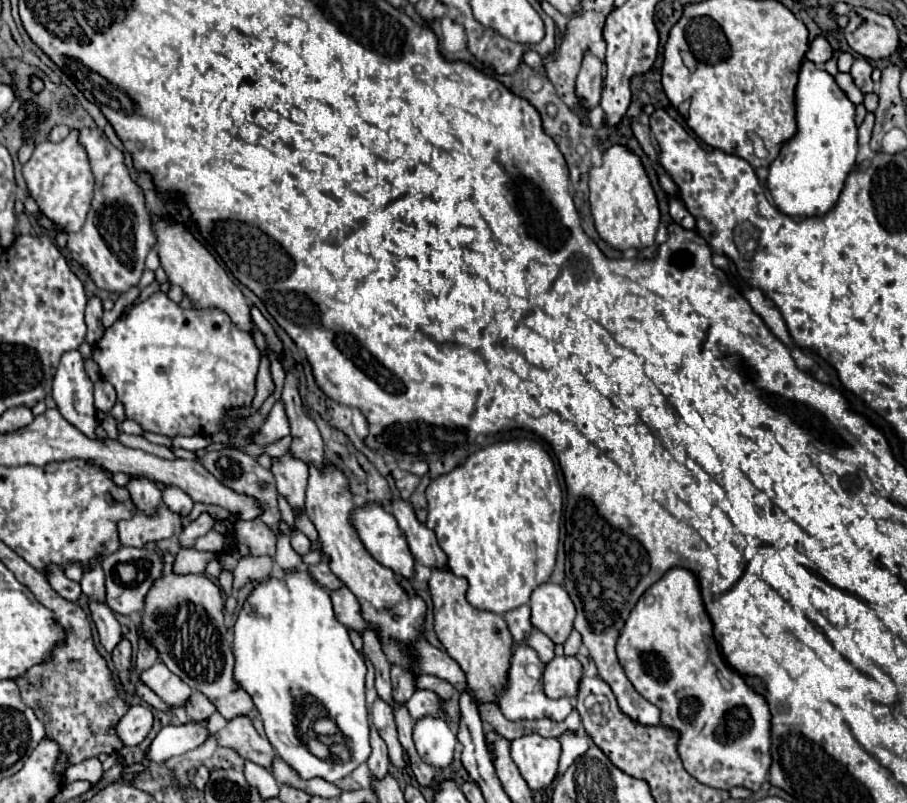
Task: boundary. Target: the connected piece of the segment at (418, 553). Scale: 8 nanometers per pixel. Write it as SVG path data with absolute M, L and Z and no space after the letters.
M393 499L393 515L407 535L409 549L417 563L429 569L447 569L447 555L439 547L435 533L417 521L413 507L403 499Z

